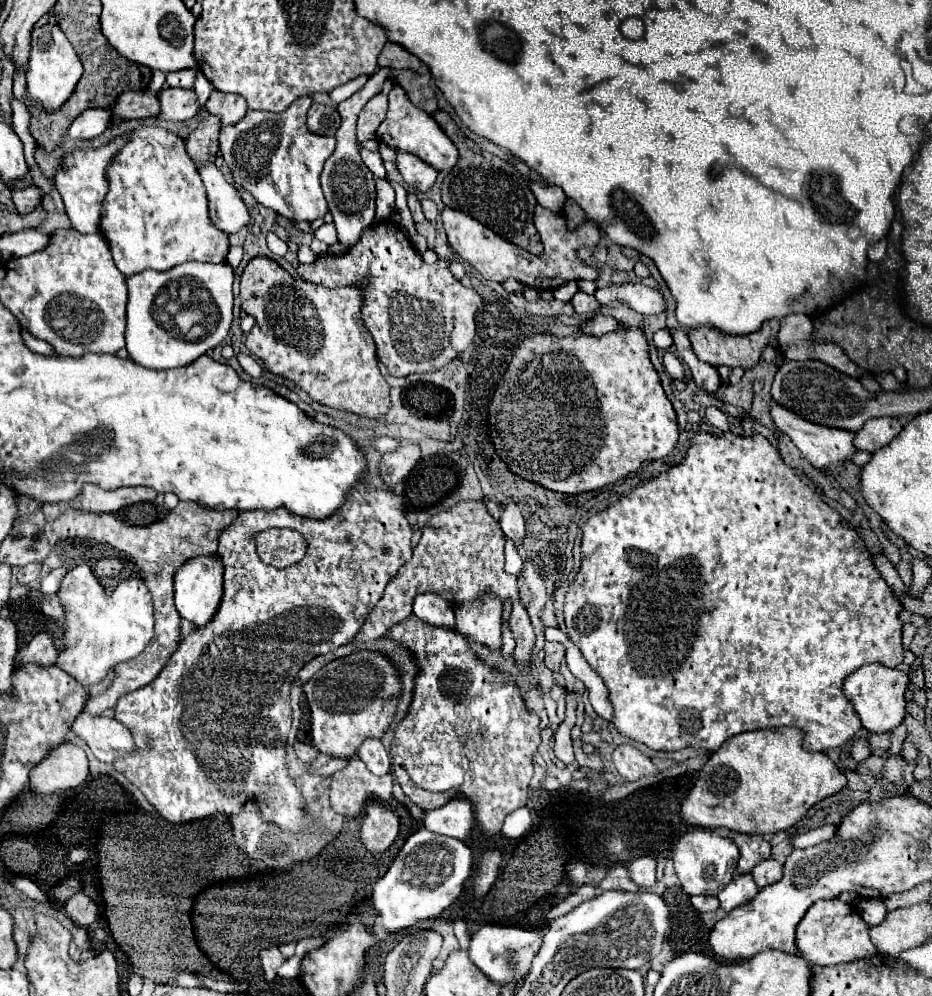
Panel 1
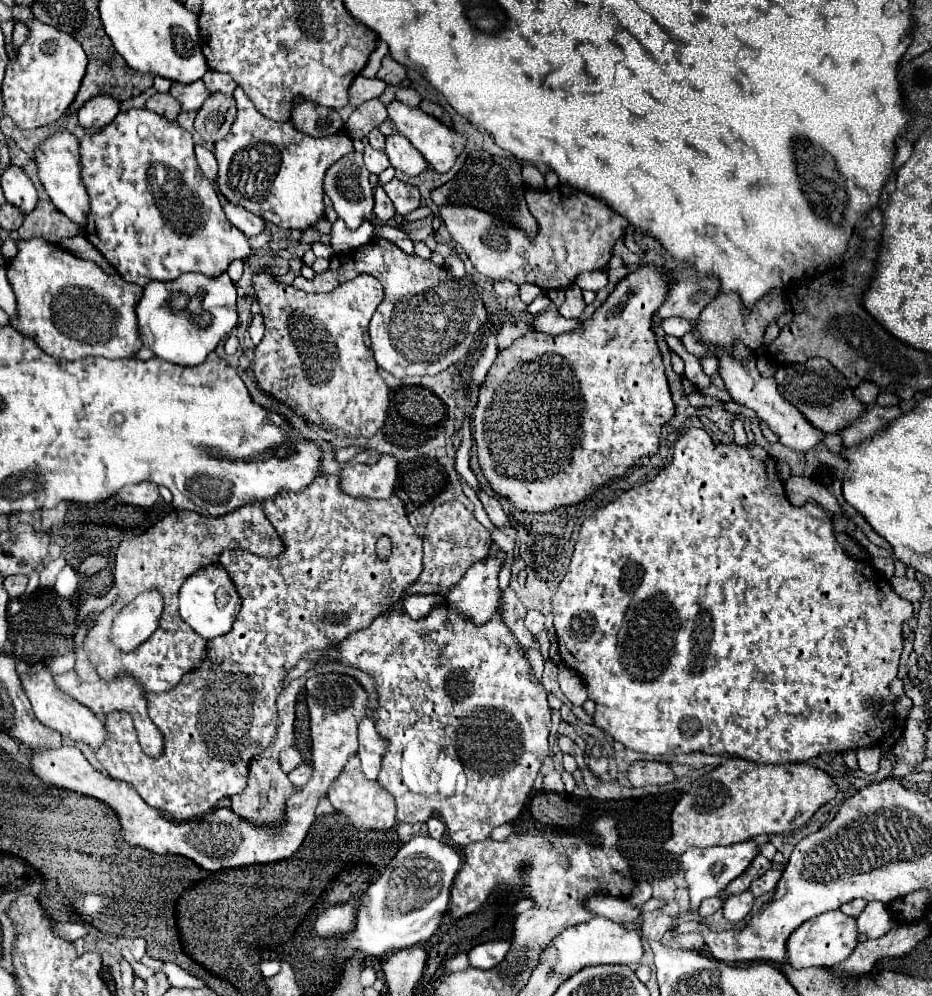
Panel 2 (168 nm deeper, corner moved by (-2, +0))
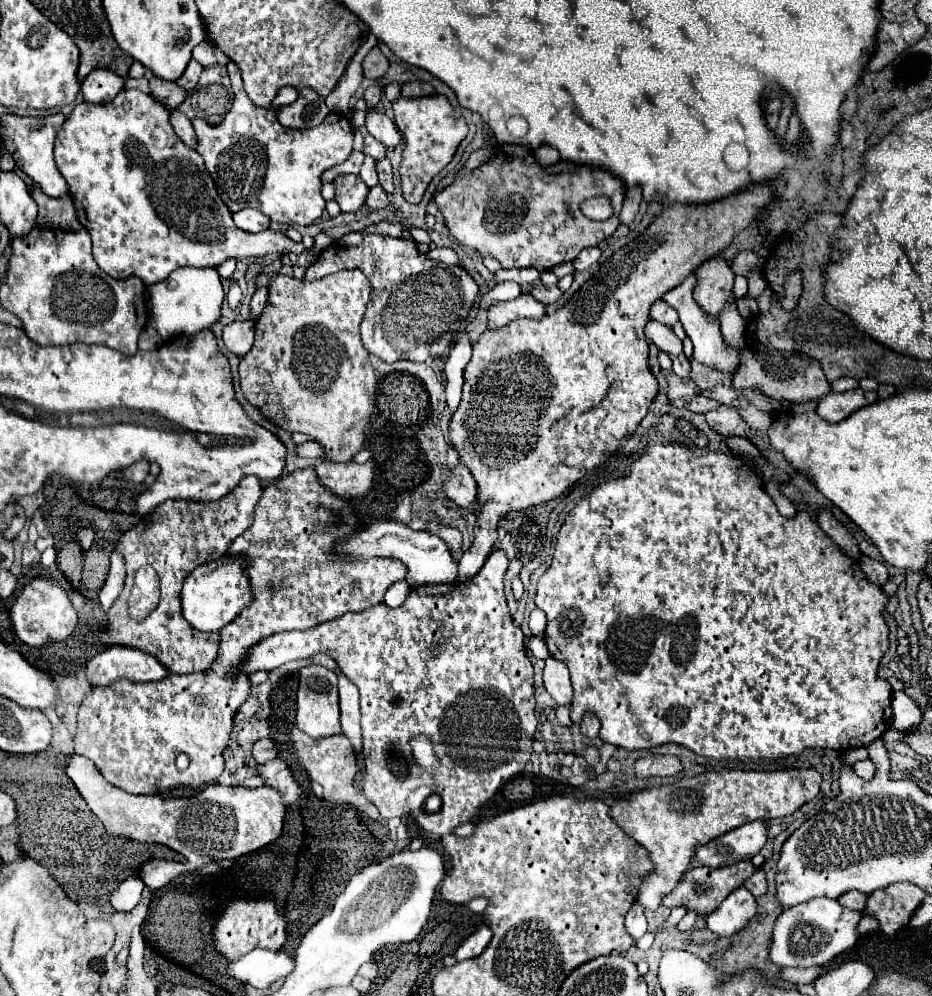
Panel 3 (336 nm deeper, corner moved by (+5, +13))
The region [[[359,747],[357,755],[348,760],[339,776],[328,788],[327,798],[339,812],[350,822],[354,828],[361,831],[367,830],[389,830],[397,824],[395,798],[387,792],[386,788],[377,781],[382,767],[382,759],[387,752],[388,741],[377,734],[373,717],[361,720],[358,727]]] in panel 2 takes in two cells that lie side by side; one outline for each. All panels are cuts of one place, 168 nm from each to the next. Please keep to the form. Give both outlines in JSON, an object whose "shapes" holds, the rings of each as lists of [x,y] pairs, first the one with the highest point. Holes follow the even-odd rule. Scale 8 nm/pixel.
{"shapes":[[[[373,717],[361,720],[358,727],[359,747],[357,756],[366,778],[377,780],[382,767],[382,759],[387,752],[388,741],[377,734]]],[[[354,755],[348,760],[339,776],[328,788],[327,798],[334,806],[335,811],[339,812],[350,822],[354,828],[361,831],[367,830],[389,830],[397,824],[395,798],[393,794],[387,792],[386,788],[378,783],[377,780],[366,778],[361,769],[359,756]]]]}

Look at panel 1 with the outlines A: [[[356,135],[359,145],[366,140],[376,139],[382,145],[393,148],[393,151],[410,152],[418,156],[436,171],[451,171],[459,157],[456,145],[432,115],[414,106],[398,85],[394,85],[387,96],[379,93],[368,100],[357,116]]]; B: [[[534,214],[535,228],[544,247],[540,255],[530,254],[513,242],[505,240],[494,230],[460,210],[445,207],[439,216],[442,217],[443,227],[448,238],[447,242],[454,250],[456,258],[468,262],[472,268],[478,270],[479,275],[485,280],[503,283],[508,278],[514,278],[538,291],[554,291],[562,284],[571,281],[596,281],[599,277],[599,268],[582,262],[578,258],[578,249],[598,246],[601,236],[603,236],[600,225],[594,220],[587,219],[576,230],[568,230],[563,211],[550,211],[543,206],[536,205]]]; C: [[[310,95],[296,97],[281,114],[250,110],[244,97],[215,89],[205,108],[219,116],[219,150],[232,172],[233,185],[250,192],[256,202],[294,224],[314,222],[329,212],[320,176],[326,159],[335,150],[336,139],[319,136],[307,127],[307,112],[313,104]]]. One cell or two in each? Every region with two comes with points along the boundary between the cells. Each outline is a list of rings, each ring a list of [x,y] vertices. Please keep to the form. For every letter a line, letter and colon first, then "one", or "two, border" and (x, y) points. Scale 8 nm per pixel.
A: two, border (387, 96), (388, 105), (383, 120), (376, 129), (376, 138)
B: one
C: two, border (248, 108), (236, 123), (221, 127)

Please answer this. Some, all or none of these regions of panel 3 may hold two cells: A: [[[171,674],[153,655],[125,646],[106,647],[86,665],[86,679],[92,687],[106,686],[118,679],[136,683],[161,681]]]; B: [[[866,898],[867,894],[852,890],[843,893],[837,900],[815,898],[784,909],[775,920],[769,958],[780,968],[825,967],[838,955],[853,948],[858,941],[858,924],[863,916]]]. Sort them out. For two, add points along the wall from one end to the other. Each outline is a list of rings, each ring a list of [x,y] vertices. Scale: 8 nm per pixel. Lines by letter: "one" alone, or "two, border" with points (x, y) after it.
A: one
B: two, border (838, 900), (841, 905), (861, 912)

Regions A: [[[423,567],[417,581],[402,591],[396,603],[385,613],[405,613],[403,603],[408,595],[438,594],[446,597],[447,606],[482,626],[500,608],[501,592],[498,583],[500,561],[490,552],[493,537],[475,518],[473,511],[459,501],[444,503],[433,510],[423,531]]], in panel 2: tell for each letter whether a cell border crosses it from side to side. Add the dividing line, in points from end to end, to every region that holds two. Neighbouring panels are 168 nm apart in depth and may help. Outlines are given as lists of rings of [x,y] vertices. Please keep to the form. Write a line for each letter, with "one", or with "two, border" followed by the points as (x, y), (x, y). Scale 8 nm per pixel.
A: two, border (492, 554), (476, 561), (461, 576), (446, 596)

